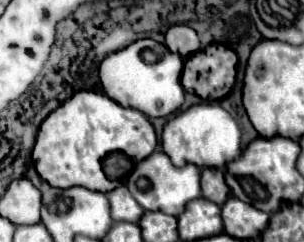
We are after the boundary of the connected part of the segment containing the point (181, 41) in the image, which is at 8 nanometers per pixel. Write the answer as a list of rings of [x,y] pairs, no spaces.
[[[175,25],[175,27],[169,27],[169,31],[165,33],[165,45],[169,47],[169,51],[185,59],[195,51],[199,51],[199,37],[191,27]]]

